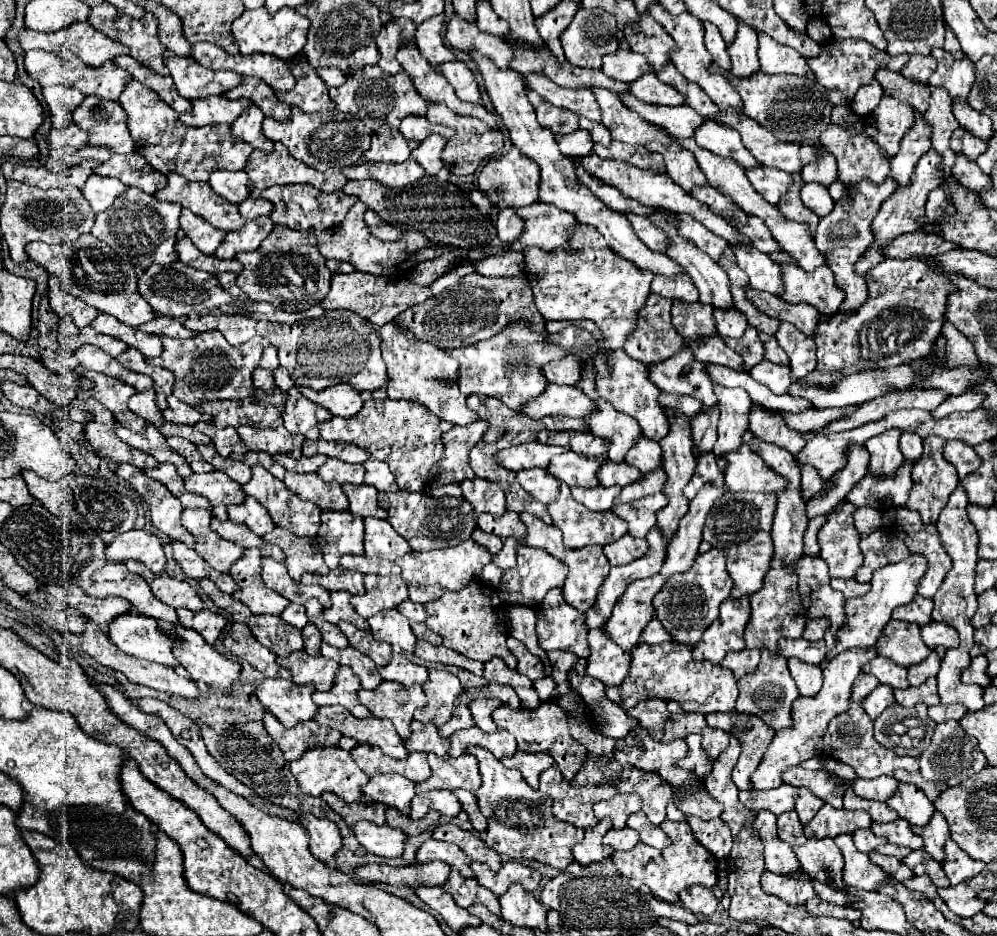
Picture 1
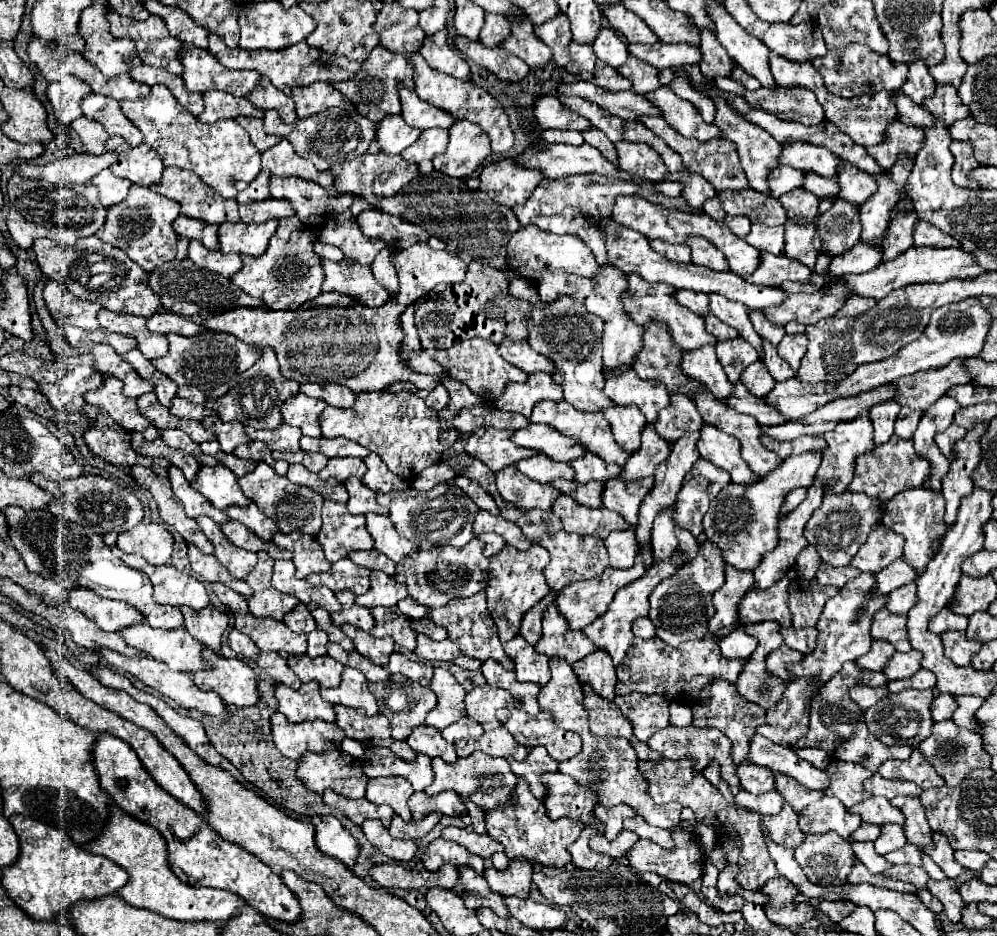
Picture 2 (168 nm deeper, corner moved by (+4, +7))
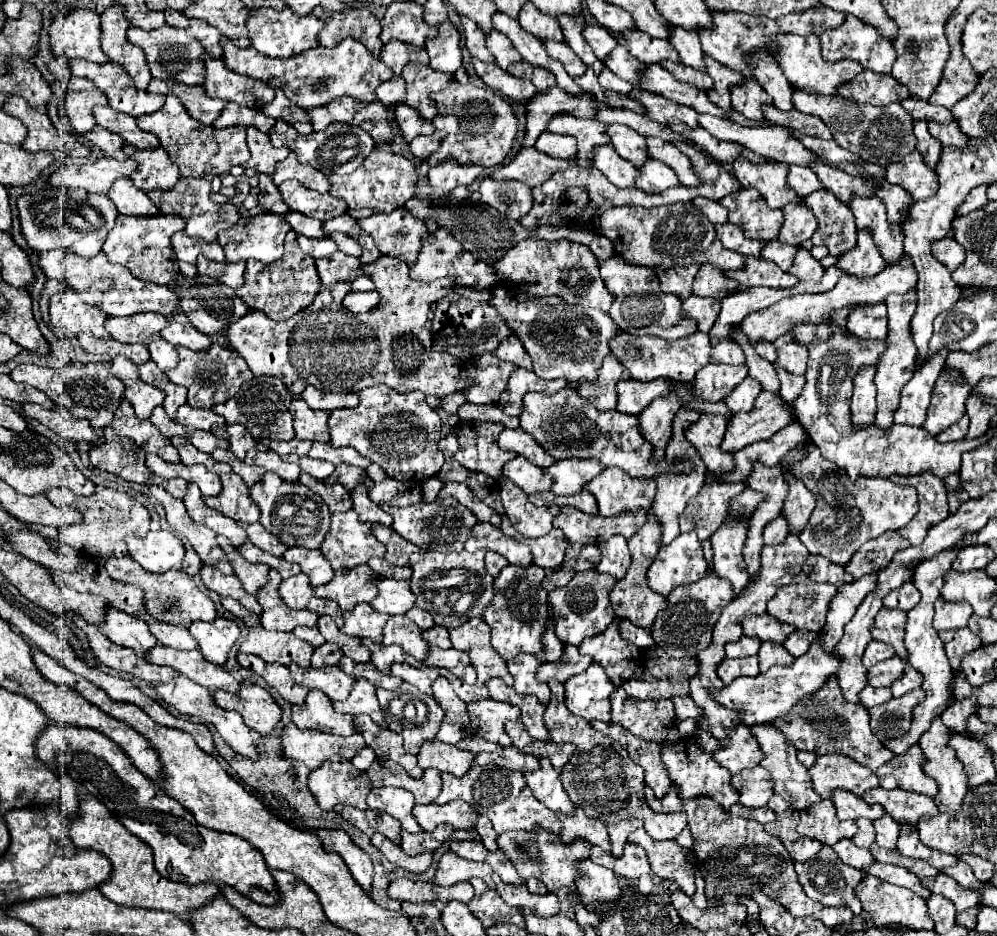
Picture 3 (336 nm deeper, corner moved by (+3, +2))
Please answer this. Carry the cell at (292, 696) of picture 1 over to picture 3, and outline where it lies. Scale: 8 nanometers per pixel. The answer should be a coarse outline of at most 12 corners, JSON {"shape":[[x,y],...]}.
{"shape":[[311,690],[303,706],[293,706],[301,730],[357,732],[353,716],[333,710],[321,690]]}

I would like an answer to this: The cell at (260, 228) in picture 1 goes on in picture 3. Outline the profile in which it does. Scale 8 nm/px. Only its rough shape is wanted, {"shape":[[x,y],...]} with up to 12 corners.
{"shape":[[285,216],[241,218],[219,232],[227,262],[283,256]]}

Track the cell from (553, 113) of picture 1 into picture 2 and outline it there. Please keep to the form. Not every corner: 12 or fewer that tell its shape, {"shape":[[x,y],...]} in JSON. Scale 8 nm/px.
{"shape":[[554,95],[536,97],[532,109],[542,129],[584,131],[586,119]]}

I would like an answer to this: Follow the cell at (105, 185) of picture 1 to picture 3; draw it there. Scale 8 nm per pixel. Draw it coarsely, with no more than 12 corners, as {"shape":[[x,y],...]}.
{"shape":[[129,178],[109,198],[119,214],[157,216],[159,208]]}

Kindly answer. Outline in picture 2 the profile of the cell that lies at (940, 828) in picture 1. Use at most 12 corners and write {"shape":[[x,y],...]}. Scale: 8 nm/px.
{"shape":[[932,831],[934,845],[922,851],[946,873],[958,877],[968,869],[954,861],[954,849],[942,837]]}

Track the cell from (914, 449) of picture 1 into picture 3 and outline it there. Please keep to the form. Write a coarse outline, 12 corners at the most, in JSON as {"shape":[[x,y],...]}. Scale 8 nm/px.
{"shape":[[949,350],[931,356],[903,386],[895,424],[923,426]]}

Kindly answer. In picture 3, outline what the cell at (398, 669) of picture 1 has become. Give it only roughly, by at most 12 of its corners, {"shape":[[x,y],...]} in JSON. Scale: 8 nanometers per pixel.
{"shape":[[407,662],[391,666],[391,674],[425,694],[439,672],[413,668]]}

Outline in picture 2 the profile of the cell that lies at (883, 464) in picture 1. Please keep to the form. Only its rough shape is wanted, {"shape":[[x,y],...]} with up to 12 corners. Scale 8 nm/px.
{"shape":[[876,405],[870,411],[874,445],[886,443],[894,433],[900,407]]}

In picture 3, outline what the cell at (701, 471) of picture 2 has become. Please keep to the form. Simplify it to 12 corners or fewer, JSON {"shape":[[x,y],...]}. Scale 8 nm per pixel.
{"shape":[[743,482],[703,486],[679,518],[699,542],[723,524]]}

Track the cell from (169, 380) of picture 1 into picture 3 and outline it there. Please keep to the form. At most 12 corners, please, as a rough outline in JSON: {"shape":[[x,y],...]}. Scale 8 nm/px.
{"shape":[[167,384],[163,408],[175,418],[177,408],[187,402],[187,390]]}

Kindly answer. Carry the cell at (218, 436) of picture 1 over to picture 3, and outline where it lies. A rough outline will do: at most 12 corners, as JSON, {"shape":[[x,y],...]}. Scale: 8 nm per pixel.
{"shape":[[227,424],[225,438],[231,452],[245,460],[257,446],[249,430],[241,424]]}

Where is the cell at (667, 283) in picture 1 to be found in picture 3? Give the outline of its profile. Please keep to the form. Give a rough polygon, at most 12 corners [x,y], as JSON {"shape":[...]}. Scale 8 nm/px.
{"shape":[[687,298],[683,312],[709,332],[717,320],[719,304],[711,298]]}

